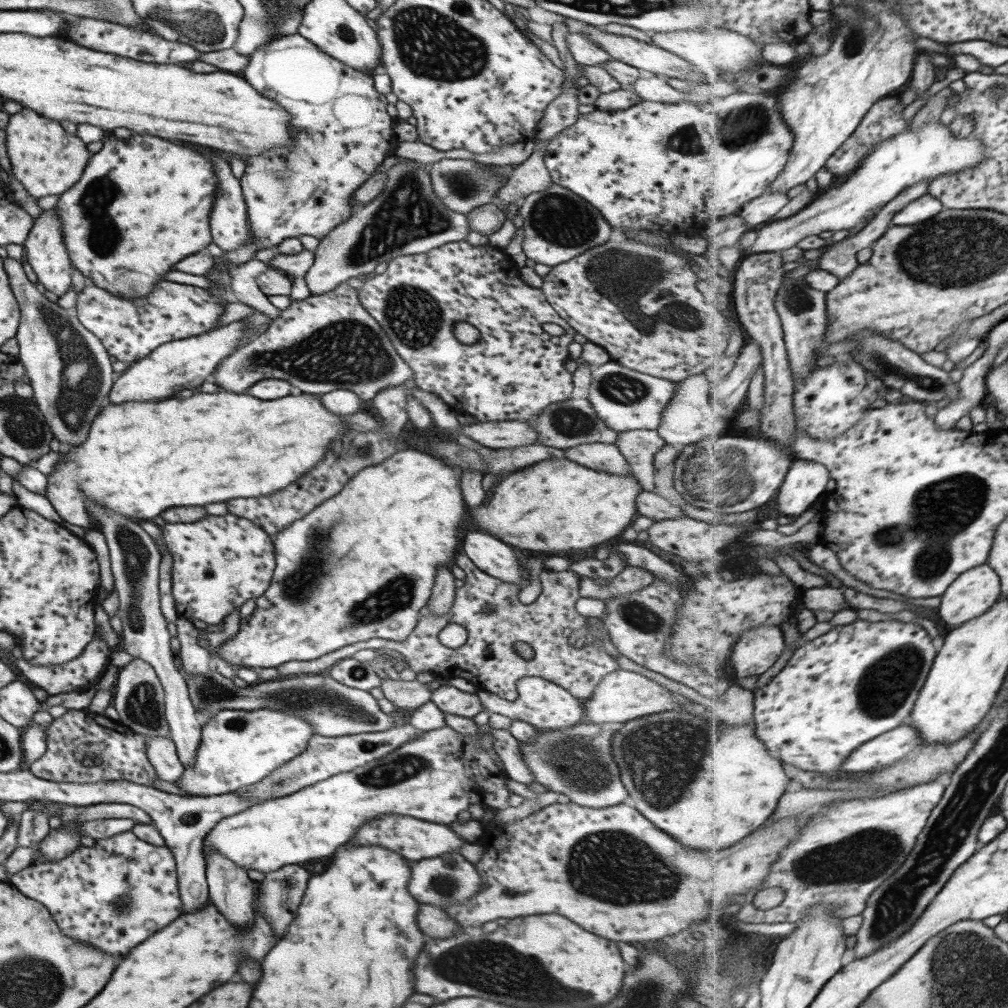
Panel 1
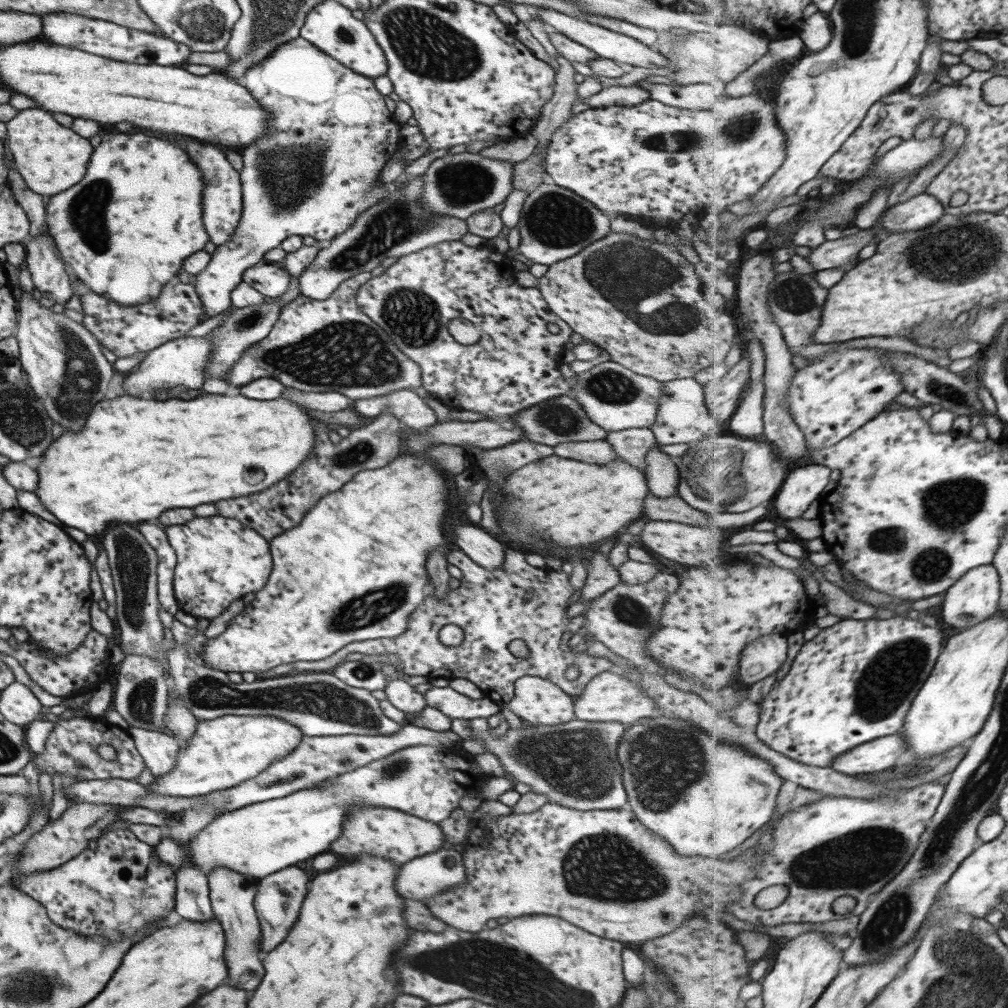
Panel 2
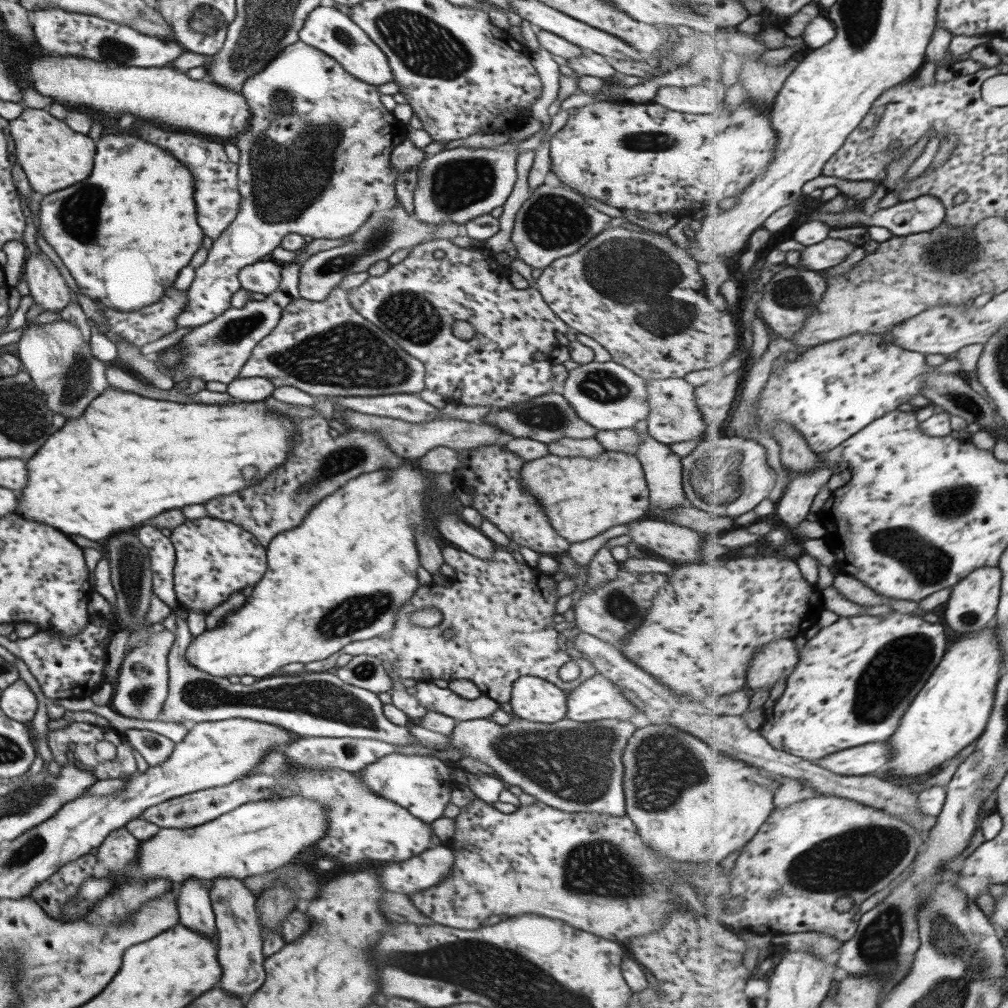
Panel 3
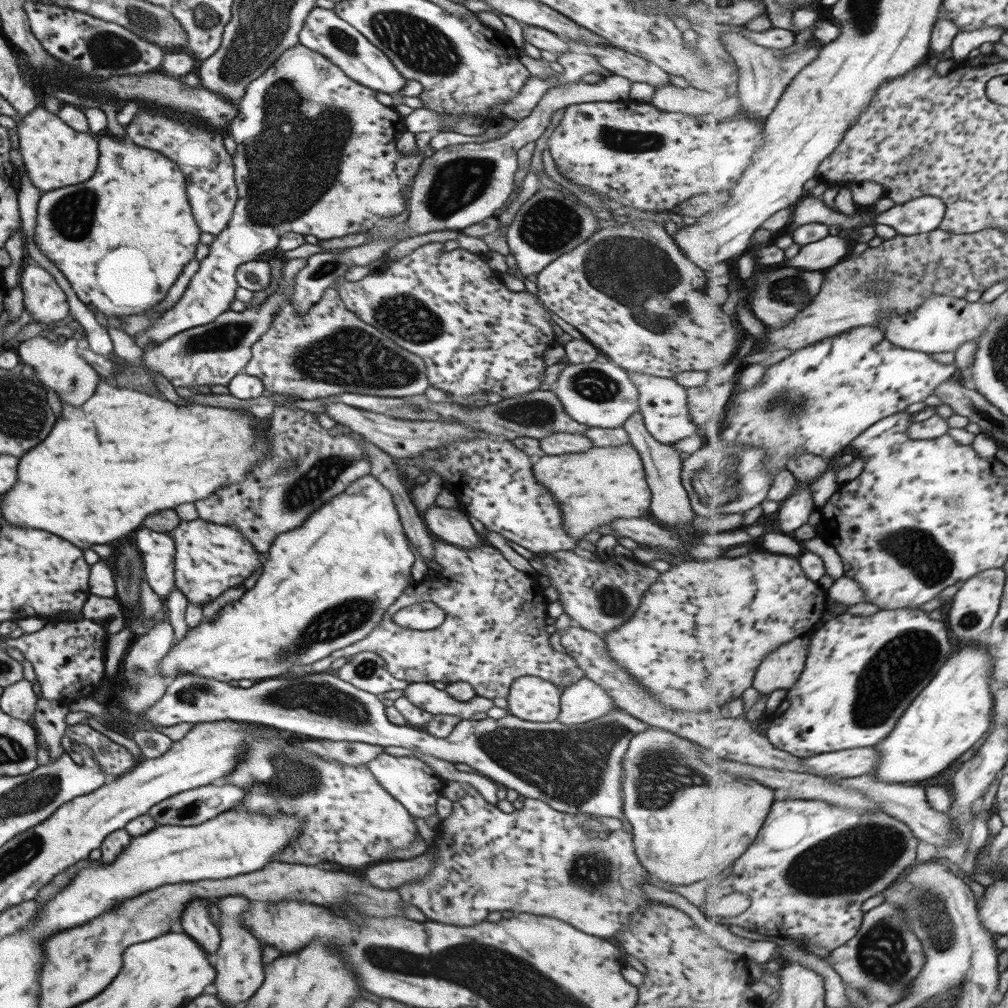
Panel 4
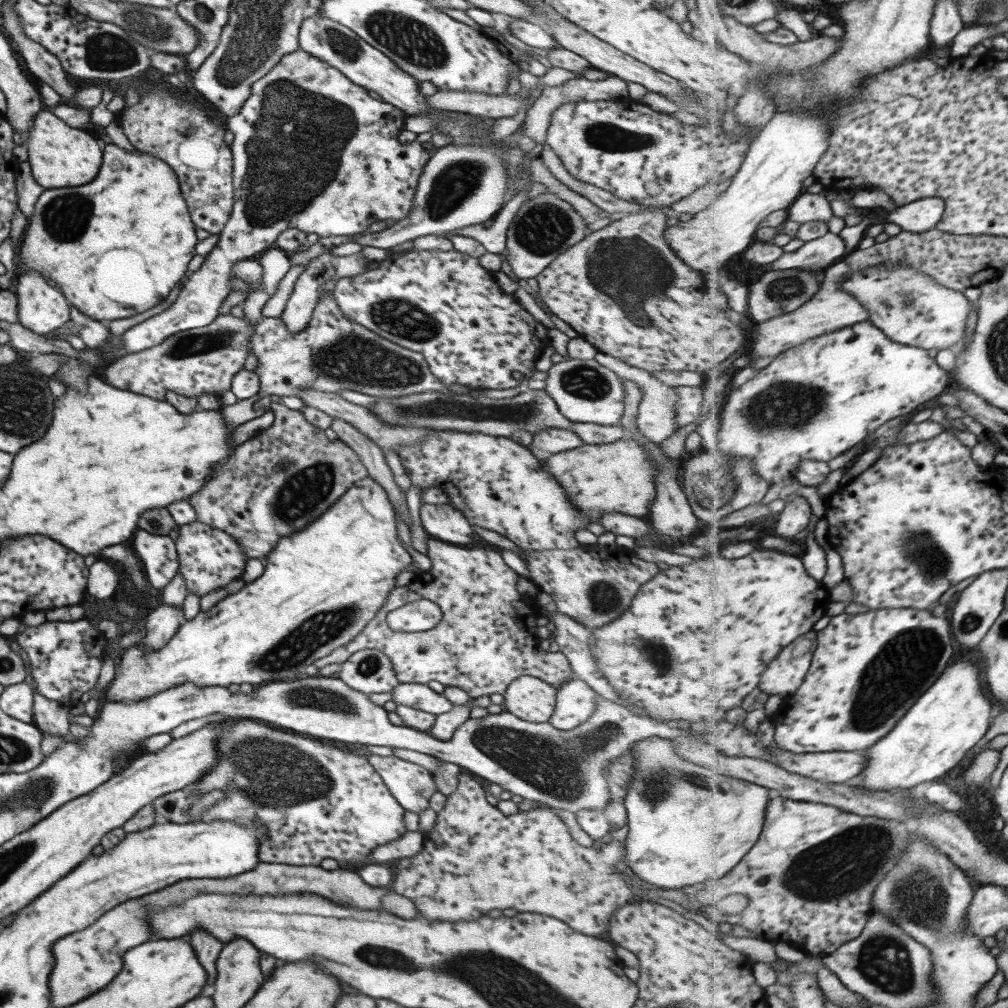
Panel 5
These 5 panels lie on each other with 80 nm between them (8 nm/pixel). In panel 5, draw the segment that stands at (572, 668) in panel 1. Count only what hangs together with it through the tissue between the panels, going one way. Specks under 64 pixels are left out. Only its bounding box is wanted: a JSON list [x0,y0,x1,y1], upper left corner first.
[313,538,574,699]

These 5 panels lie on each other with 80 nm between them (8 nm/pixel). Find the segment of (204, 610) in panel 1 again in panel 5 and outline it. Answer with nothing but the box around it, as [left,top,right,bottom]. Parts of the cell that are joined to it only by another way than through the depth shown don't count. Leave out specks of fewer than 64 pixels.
[174,520,247,596]

